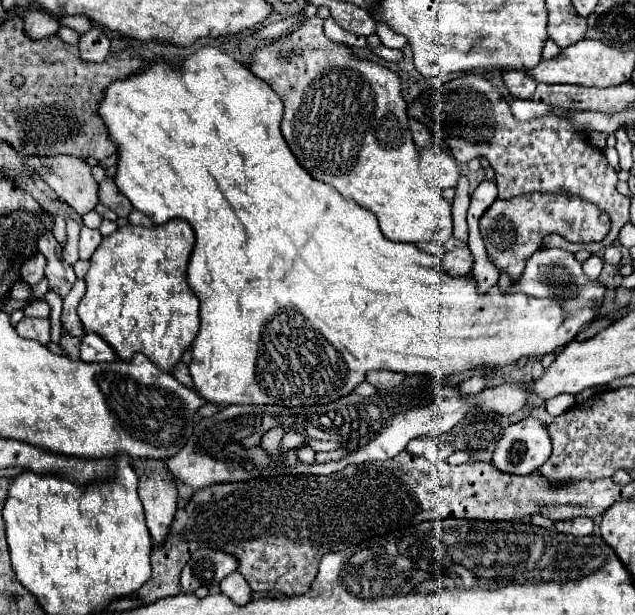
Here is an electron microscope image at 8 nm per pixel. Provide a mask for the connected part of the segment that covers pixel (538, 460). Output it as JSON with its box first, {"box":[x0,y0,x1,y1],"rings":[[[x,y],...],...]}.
{"box":[494,418,552,474],"rings":[[[524,418],[510,424],[494,450],[494,466],[508,474],[532,474],[552,454],[550,434],[538,418]]]}

